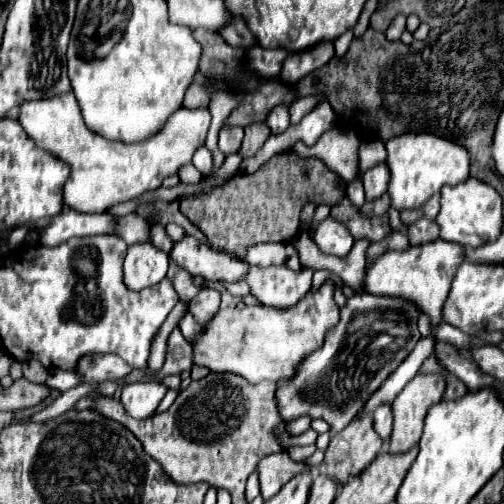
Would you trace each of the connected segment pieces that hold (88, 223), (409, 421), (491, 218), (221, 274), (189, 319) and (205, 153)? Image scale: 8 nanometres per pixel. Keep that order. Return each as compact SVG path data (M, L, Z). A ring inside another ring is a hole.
M71 208L61 210L49 226L41 232L41 244L47 248L55 248L73 236L93 236L93 234L107 234L113 228L111 214L97 214L97 216L81 216L81 212L73 212Z
M417 374L401 390L401 394L391 404L393 432L391 432L391 438L389 438L389 444L387 444L389 454L403 454L403 452L407 452L411 446L415 446L419 442L421 430L423 430L423 418L425 418L427 410L441 400L443 390L445 390L445 378L441 374Z
M469 178L457 186L445 186L441 188L441 212L435 218L439 228L441 228L441 240L447 242L457 242L461 246L483 246L501 234L501 224L503 224L503 198L501 194L491 188L489 184Z
M185 236L179 242L173 242L169 256L191 276L201 276L209 282L221 282L221 280L235 282L243 278L249 268L247 262L217 252L207 244L195 240L193 236Z
M187 312L185 318L179 322L179 328L181 328L181 334L187 338L187 340L193 340L193 336L197 336L197 332L201 332L201 324L197 324L193 320L193 316Z
M199 148L193 156L193 164L199 168L199 172L209 174L213 170L213 152L209 148Z

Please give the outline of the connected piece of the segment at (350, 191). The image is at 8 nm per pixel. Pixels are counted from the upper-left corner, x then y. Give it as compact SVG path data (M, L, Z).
M355 178L353 182L347 184L347 198L359 208L361 204L365 204L365 196L363 196L363 184L359 178Z

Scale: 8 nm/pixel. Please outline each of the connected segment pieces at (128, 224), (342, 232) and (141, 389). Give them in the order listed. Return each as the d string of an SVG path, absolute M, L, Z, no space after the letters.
M131 212L131 214L125 214L125 216L117 216L117 234L121 234L121 238L127 242L127 244L135 244L135 242L147 242L149 238L149 232L147 232L147 222Z
M327 218L317 226L313 240L323 254L333 256L345 256L353 246L353 236L343 224L335 222L333 218Z
M137 382L127 384L121 390L121 404L133 418L149 418L161 398L165 396L167 386L163 382Z

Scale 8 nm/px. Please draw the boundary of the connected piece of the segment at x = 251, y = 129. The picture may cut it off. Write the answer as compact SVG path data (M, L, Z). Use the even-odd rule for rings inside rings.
M255 122L245 126L245 138L243 138L243 144L239 148L239 154L249 158L249 156L255 156L257 150L265 144L265 140L269 138L271 130L269 128L255 128Z

